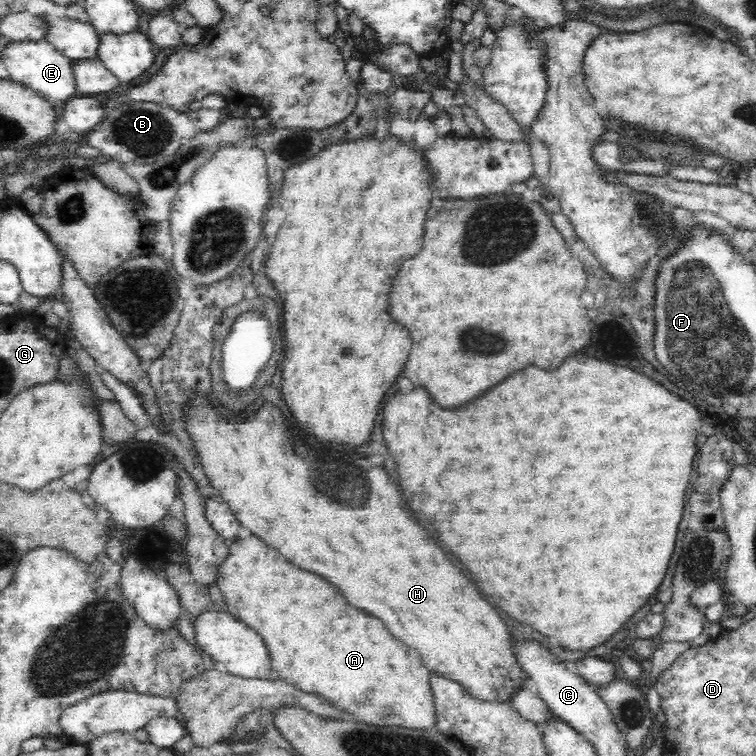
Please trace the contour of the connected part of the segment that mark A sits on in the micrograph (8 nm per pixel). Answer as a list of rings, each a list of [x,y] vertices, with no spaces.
[[[255,535],[238,538],[228,544],[228,547],[228,557],[222,562],[216,578],[217,586],[224,596],[229,615],[243,622],[264,640],[271,670],[277,672],[281,682],[300,686],[302,693],[316,695],[319,700],[340,712],[340,718],[336,718],[340,722],[416,730],[436,727],[436,705],[431,688],[432,673],[418,658],[408,658],[408,652],[412,652],[410,647],[402,644],[394,636],[388,636],[388,630],[378,620],[358,616],[356,610],[348,606],[346,598],[332,584],[316,574],[300,570],[261,538]]]

